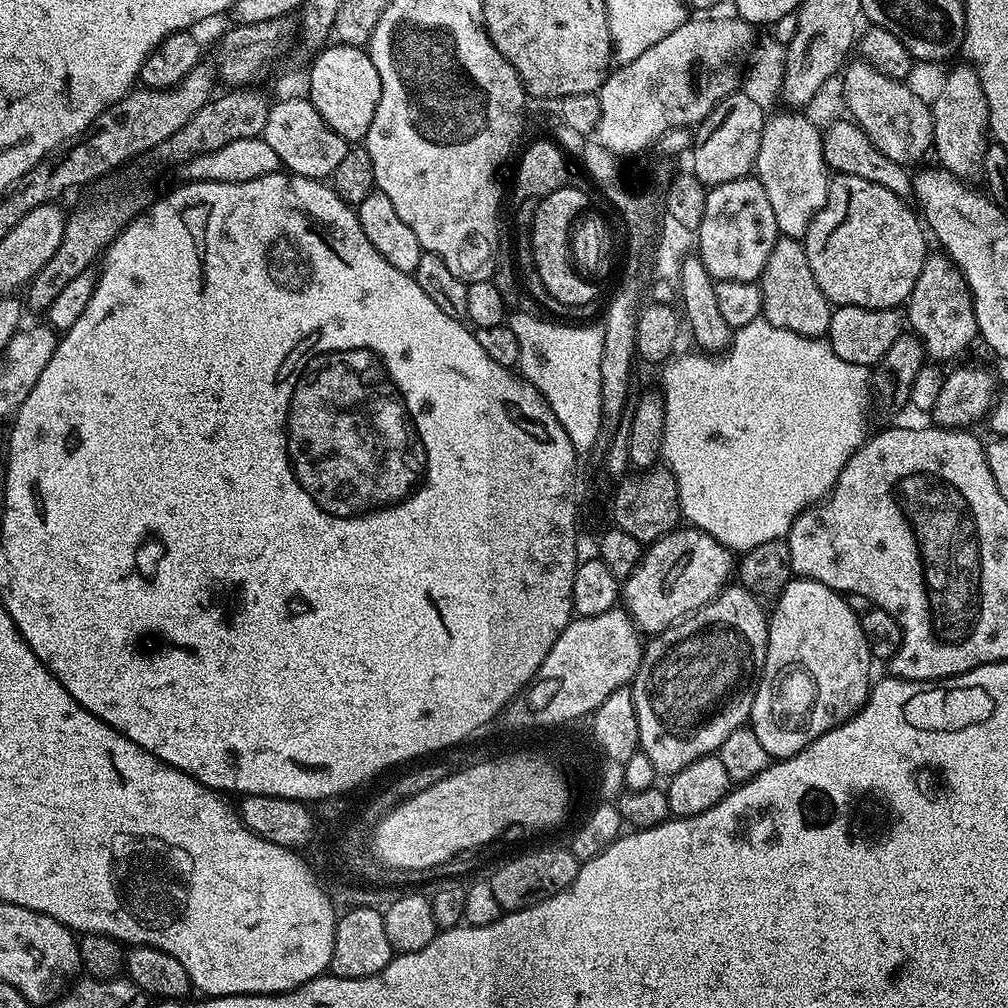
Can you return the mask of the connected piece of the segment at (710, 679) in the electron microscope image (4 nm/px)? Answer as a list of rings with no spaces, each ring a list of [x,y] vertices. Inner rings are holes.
[[[743,586],[732,587],[725,587],[716,599],[684,617],[679,624],[653,635],[649,639],[652,641],[647,641],[640,668],[632,679],[630,687],[640,731],[639,751],[661,777],[670,778],[686,770],[690,762],[719,753],[730,734],[749,723],[754,694],[766,662],[769,617],[766,608],[764,612],[760,605],[763,603],[751,592]]]

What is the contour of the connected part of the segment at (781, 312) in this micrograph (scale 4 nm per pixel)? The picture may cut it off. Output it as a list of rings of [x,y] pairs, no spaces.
[[[783,235],[777,239],[774,250],[770,250],[770,258],[766,258],[766,266],[758,283],[764,307],[763,319],[799,336],[827,337],[834,308],[822,294],[799,239]]]

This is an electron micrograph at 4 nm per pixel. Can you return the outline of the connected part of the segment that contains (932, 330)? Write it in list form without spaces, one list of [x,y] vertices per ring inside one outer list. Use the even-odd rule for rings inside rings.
[[[930,254],[924,259],[922,274],[914,282],[914,290],[908,296],[906,324],[924,341],[924,351],[933,361],[952,360],[968,343],[977,339],[976,315],[972,305],[972,291],[960,269],[946,254]]]

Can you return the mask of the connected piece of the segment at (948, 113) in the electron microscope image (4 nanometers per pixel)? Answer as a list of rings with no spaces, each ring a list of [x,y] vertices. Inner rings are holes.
[[[971,66],[952,68],[948,73],[946,86],[936,101],[930,104],[932,110],[932,146],[934,156],[937,156],[939,167],[950,175],[965,182],[979,181],[984,174],[984,159],[990,143],[990,129],[988,127],[988,103],[986,94],[982,90],[982,82],[978,78],[976,69]]]

